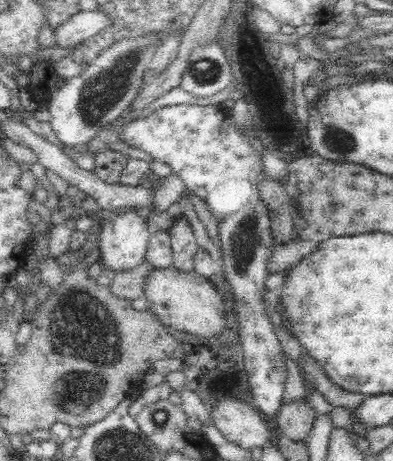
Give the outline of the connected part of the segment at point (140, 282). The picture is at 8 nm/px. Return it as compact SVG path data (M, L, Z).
M146 259L137 267L127 271L115 271L109 286L110 290L120 298L134 300L144 295L145 280L149 277L153 267Z

